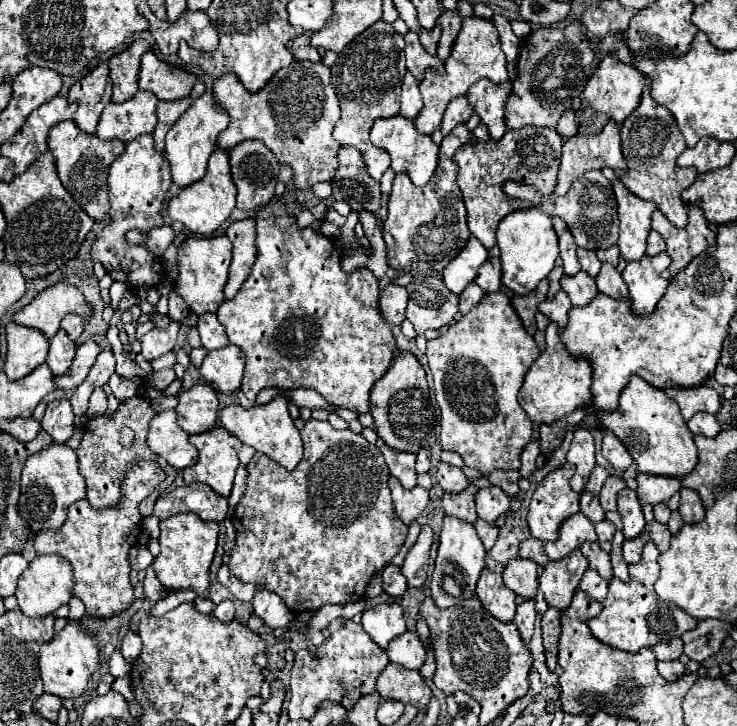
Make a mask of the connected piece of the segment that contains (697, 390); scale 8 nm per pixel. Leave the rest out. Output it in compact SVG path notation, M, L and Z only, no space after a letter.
M706 385L672 387L672 389L666 389L666 395L678 403L680 413L686 421L698 411L716 413L720 407L720 395L712 387L706 387Z

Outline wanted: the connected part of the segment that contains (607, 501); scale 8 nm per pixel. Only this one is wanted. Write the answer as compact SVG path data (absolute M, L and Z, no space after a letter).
M610 475L600 491L600 505L604 511L616 511L616 495L620 489L624 489L626 483L618 475Z

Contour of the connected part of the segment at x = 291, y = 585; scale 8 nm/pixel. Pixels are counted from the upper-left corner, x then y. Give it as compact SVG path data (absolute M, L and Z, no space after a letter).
M310 419L304 423L302 433L302 441L304 441L304 457L298 463L298 467L294 471L286 471L284 467L280 467L276 461L272 461L268 455L264 453L256 453L252 457L252 461L248 463L248 489L246 495L240 499L234 515L232 515L232 523L236 527L236 545L230 553L230 573L234 577L238 577L240 581L246 583L262 583L266 585L270 591L274 591L290 611L306 611L306 609L320 609L326 603L348 603L348 601L358 601L364 597L366 585L370 581L370 577L374 575L376 569L382 569L396 553L398 549L404 545L404 539L408 535L408 527L402 525L402 521L396 517L394 507L392 507L392 497L390 497L390 489L388 489L388 477L390 471L384 463L382 451L368 443L360 433L354 433L350 429L334 429L328 421L316 421Z

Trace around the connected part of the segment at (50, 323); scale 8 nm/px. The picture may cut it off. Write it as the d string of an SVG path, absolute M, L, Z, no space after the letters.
M56 283L40 291L30 305L22 307L14 321L24 327L36 327L46 337L54 337L60 329L60 321L68 313L78 313L82 317L90 315L90 307L86 305L82 293L66 283Z

